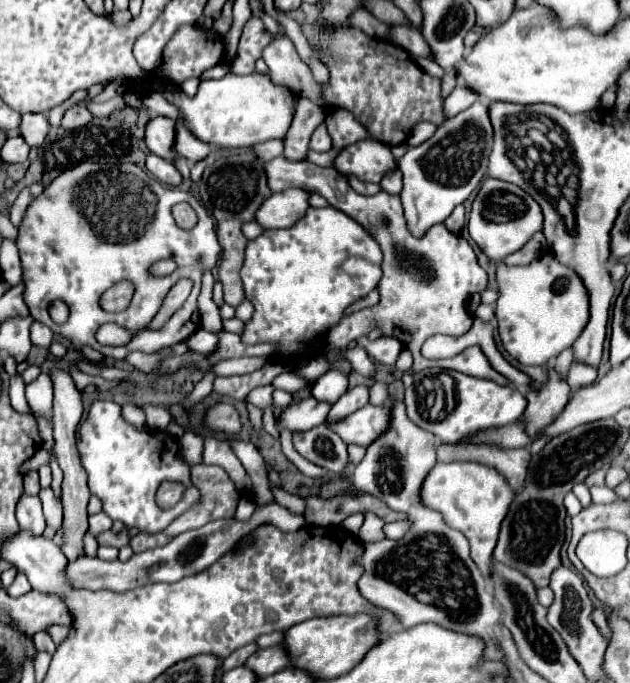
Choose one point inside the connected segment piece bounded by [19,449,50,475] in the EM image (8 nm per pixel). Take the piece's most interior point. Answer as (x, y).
(42, 457)

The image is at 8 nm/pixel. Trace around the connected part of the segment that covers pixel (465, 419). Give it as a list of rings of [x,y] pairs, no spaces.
[[[447,371],[447,377],[453,377],[453,389],[447,389],[445,393],[445,417],[441,421],[427,421],[419,415],[417,409],[417,383],[421,381],[423,373],[415,375],[413,385],[405,389],[405,407],[407,407],[407,417],[421,429],[431,431],[441,443],[455,443],[467,435],[473,435],[473,431],[483,431],[489,427],[503,427],[507,423],[513,423],[519,419],[527,407],[527,399],[523,393],[519,393],[511,385],[497,385],[491,379],[479,379],[471,377],[465,373],[457,371]]]

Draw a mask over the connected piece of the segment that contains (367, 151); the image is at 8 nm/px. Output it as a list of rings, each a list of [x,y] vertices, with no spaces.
[[[357,141],[339,151],[333,167],[343,175],[355,175],[361,181],[379,183],[389,171],[397,167],[397,161],[389,145],[379,141]]]

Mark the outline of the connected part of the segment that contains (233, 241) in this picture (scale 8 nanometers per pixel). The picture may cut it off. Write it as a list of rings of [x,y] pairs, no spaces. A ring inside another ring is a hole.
[[[227,149],[219,151],[215,161],[203,171],[203,177],[199,181],[199,195],[209,213],[213,213],[217,221],[217,237],[223,247],[221,265],[219,265],[219,279],[223,283],[223,299],[225,303],[237,307],[245,299],[243,281],[241,281],[241,267],[245,261],[245,247],[247,237],[243,235],[241,227],[247,221],[255,219],[257,209],[261,203],[271,197],[271,189],[267,187],[267,177],[263,175],[263,163],[255,159],[255,153],[251,149]]]

